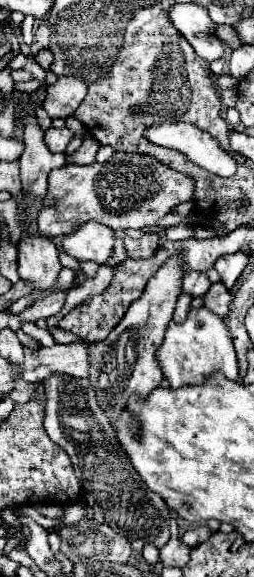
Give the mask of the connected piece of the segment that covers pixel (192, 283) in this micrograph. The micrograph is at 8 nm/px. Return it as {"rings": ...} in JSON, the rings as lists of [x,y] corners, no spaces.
{"rings":[[[188,270],[188,272],[184,274],[184,288],[182,288],[182,290],[184,290],[186,294],[192,294],[194,298],[196,298],[196,296],[204,296],[210,286],[212,286],[212,284],[210,284],[206,272]]]}

